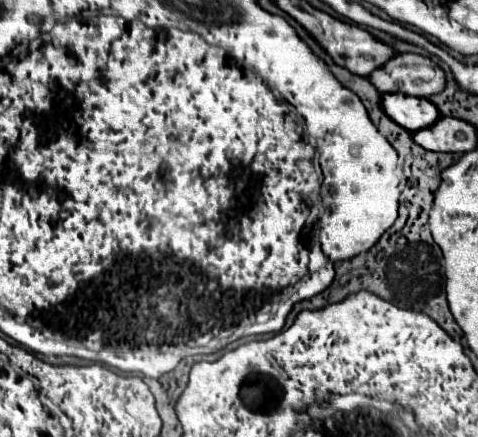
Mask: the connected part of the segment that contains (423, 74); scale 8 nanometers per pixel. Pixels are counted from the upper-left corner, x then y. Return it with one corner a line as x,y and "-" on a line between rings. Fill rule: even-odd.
398,54
376,68
368,80
380,94
400,92
406,96
428,98
444,86
444,72
420,54

